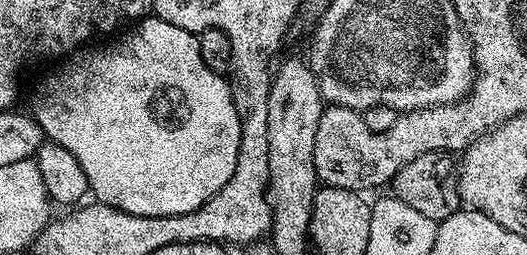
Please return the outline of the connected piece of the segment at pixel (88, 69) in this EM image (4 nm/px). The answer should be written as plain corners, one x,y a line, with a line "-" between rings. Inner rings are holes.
155,17
139,20
132,29
133,31
117,47
96,47
93,51
85,50
83,53
65,58
61,62
64,64
53,75
46,76
44,84
33,93
30,114
51,142
62,145
62,149
68,149
70,153
74,153
74,157
78,157
78,165
82,165
86,173
91,194
99,202
138,217
185,215
210,201
210,197
217,195
222,185
230,181
234,165
238,165
240,152
240,114
238,109
234,109
229,80
223,75
216,75
214,69
210,69
206,66
206,61
202,61
200,41
193,32
178,29
178,25
170,25
170,21
162,21

